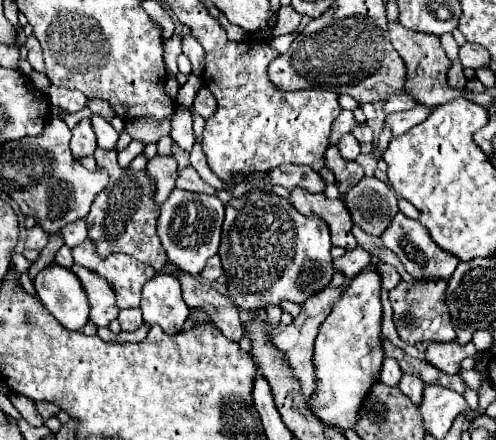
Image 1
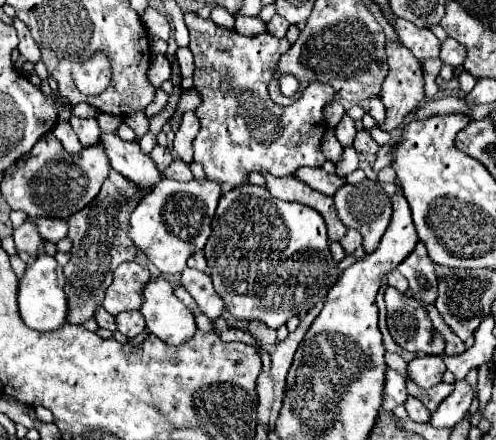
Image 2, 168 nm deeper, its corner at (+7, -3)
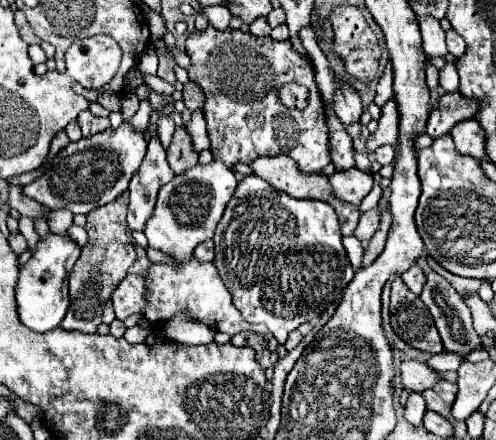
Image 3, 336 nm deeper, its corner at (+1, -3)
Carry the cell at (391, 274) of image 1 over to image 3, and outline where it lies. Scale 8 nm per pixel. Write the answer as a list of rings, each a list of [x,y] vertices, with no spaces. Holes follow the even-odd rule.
[[[413,265],[409,271],[405,271],[403,275],[403,281],[405,281],[405,285],[415,293],[415,295],[419,295],[421,291],[423,291],[423,285],[425,285],[425,275],[423,275],[423,269],[421,267],[417,267],[417,265]]]

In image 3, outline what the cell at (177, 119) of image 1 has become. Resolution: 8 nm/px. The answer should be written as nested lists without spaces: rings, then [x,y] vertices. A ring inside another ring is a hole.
[[[195,111],[193,113],[193,119],[189,123],[189,133],[193,137],[193,145],[195,145],[195,151],[203,151],[203,149],[209,149],[209,139],[207,139],[207,127],[205,127],[205,119],[203,119],[203,113],[201,111]]]

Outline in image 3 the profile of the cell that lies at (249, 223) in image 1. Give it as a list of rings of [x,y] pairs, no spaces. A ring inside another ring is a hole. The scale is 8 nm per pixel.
[[[249,175],[249,177],[243,177],[239,181],[239,185],[235,189],[235,195],[227,203],[225,213],[223,213],[223,217],[221,217],[219,225],[217,225],[217,231],[215,231],[213,241],[215,241],[215,261],[213,263],[215,263],[215,267],[217,267],[217,271],[219,271],[221,279],[223,279],[223,283],[229,287],[229,293],[233,295],[233,303],[241,311],[241,317],[247,323],[251,323],[251,325],[265,325],[269,329],[269,333],[277,339],[279,345],[283,345],[287,341],[287,335],[291,331],[295,331],[301,323],[319,319],[329,305],[333,305],[335,301],[339,301],[341,295],[343,295],[343,289],[351,283],[351,279],[355,275],[355,271],[353,271],[353,267],[349,263],[349,257],[347,257],[347,253],[345,253],[345,249],[341,245],[341,227],[339,227],[339,219],[337,219],[335,209],[329,203],[325,203],[325,201],[287,197],[287,193],[273,189],[265,179],[259,179],[257,175]]]

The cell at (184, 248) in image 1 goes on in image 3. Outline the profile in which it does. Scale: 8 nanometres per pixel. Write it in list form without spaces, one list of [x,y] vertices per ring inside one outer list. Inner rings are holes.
[[[217,159],[207,165],[197,163],[185,173],[175,175],[167,185],[161,187],[155,213],[147,221],[147,227],[143,231],[149,239],[149,247],[161,249],[173,259],[187,261],[201,241],[213,237],[215,227],[223,215],[223,209],[229,203],[231,195],[235,193],[235,187],[237,179],[233,171],[225,167],[225,163],[219,163]]]

